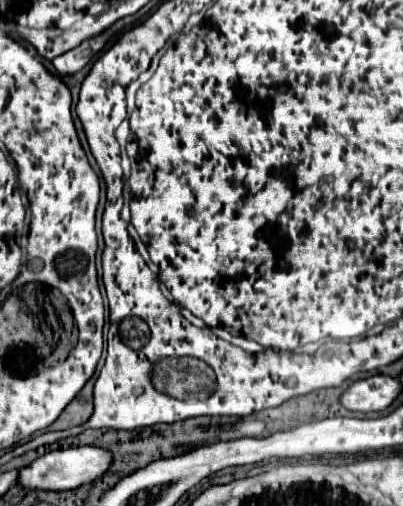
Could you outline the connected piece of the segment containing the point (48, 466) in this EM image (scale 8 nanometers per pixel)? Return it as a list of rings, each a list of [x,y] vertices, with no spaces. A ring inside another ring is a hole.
[[[77,446],[67,450],[55,450],[23,468],[17,484],[21,484],[23,488],[41,488],[41,490],[73,490],[101,478],[111,468],[111,464],[113,454],[99,446]]]

